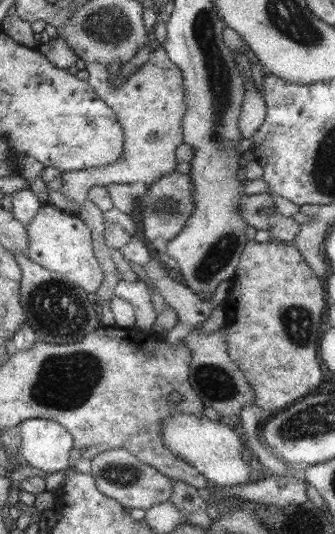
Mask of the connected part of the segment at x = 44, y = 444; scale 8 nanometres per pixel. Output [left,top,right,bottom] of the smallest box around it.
[18,418,73,475]

